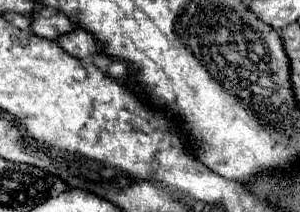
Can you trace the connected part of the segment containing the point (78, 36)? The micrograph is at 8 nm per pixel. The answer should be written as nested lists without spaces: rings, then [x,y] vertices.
[[[75,29],[71,33],[65,33],[65,35],[57,37],[57,45],[65,53],[69,53],[69,55],[81,59],[81,61],[87,61],[87,59],[91,59],[93,55],[99,53],[99,45],[93,39],[93,35],[85,33],[83,29]]]

